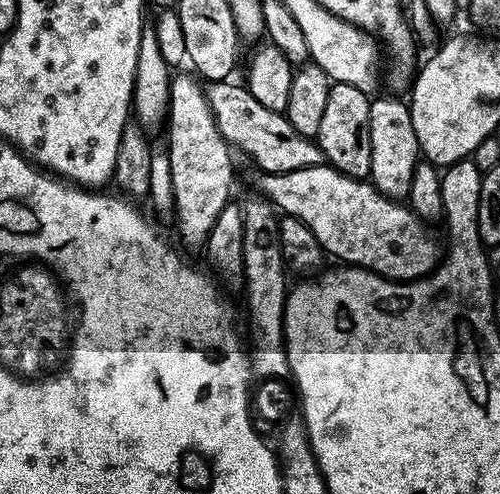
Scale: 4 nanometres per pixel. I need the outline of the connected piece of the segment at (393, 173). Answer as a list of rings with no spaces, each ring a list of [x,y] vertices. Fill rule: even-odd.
[[[377,99],[370,105],[370,140],[372,141],[372,165],[369,182],[390,199],[405,200],[410,194],[412,173],[420,161],[416,129],[412,129],[409,106],[398,99]]]

